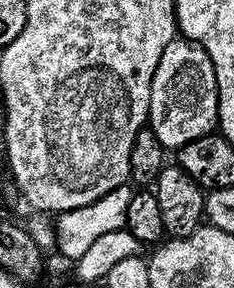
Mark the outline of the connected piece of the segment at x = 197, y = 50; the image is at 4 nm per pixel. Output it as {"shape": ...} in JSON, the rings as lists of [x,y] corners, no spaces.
{"shape":[[[175,37],[163,49],[153,74],[149,118],[151,129],[167,149],[187,145],[195,137],[214,134],[217,122],[217,74],[211,57],[199,43]]]}

